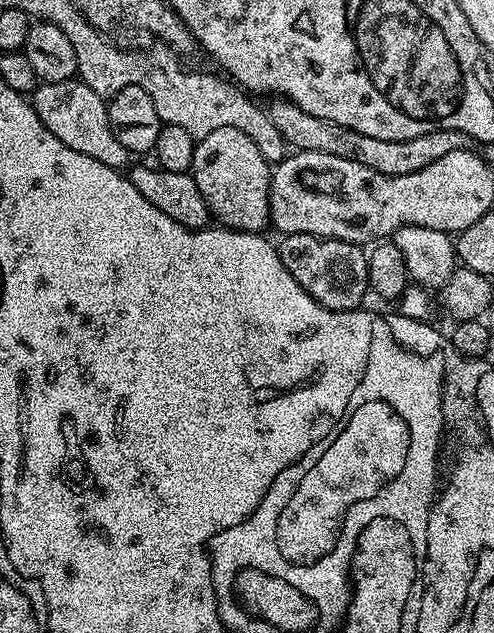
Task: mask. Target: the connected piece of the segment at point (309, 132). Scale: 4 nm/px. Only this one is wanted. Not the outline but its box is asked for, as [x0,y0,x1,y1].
[267,97,471,175]

